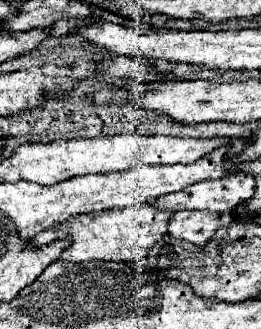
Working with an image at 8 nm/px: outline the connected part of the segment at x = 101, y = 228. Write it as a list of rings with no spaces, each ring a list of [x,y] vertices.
[[[149,204],[129,206],[129,208],[113,208],[105,212],[91,212],[73,216],[61,224],[55,224],[43,232],[39,232],[31,242],[29,248],[41,248],[55,240],[71,238],[69,248],[59,256],[59,260],[67,262],[93,262],[93,260],[113,260],[113,262],[129,262],[141,260],[147,256],[149,248],[167,234],[169,212],[155,212]]]

